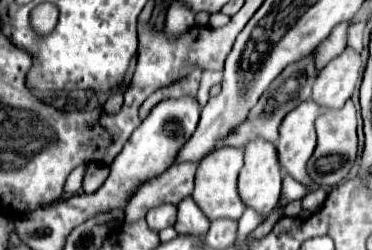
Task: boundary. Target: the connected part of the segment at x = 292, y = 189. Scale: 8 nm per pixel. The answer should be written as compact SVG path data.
M285 176L285 178L283 178L281 198L279 198L279 204L277 204L277 206L281 206L281 216L283 216L283 210L285 210L285 206L287 206L289 202L299 200L299 198L301 198L301 196L305 196L305 194L307 194L307 190L305 190L305 186L303 186L303 184L295 182L291 176Z

